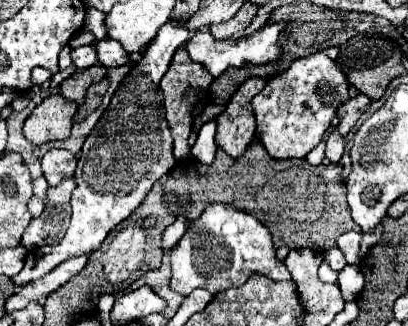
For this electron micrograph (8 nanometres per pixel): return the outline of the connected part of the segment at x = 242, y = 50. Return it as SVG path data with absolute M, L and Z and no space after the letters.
M283 23L281 25L269 25L263 27L259 33L243 39L243 41L235 41L235 39L227 39L227 41L215 41L211 37L209 31L195 31L195 35L185 43L185 51L189 53L191 59L195 59L197 63L203 63L205 69L213 75L219 77L229 65L245 65L249 61L277 61L281 55L281 47L277 43L279 33L283 31Z

